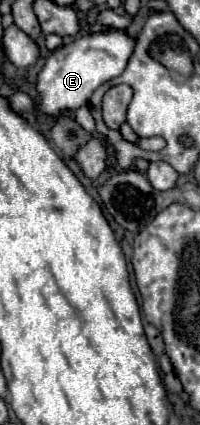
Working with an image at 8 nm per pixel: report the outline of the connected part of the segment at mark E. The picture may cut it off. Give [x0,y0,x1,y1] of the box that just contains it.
[36,29,136,117]

